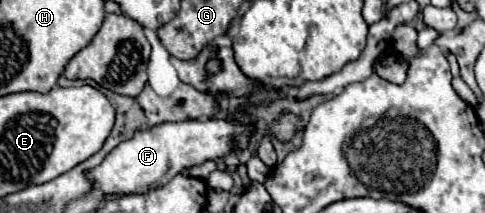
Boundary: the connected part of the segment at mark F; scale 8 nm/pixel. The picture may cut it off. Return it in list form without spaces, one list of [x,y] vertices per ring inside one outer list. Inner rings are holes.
[[[189,119],[177,123],[159,123],[147,131],[137,131],[133,139],[121,141],[97,167],[85,171],[93,189],[105,195],[135,195],[169,183],[177,173],[201,165],[209,159],[225,157],[231,149],[245,147],[253,127],[221,119]]]

